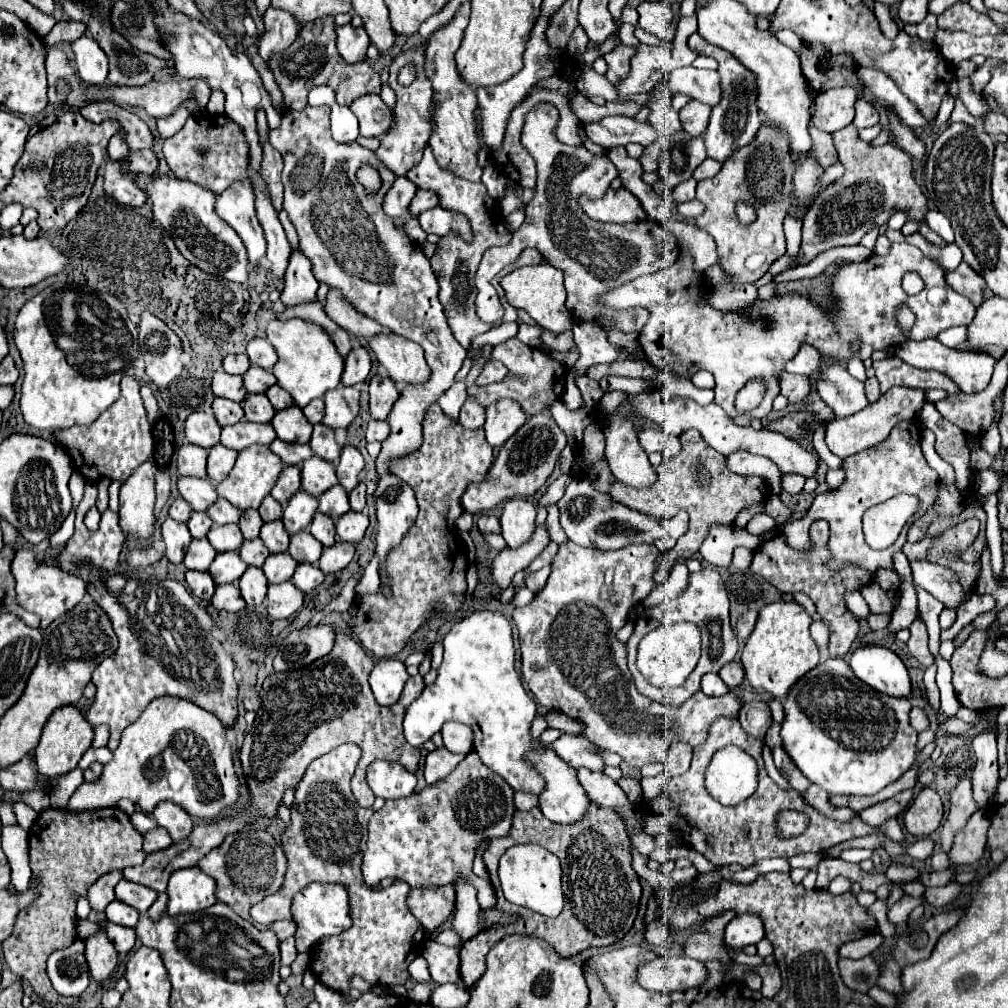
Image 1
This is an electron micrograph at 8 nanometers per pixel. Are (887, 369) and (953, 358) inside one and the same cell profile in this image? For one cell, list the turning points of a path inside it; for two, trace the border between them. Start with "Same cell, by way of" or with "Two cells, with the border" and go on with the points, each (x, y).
Two cells, with the border (892, 354), (898, 357), (898, 360), (904, 361), (913, 367), (938, 371), (947, 375), (949, 379), (952, 379), (957, 384), (960, 392)

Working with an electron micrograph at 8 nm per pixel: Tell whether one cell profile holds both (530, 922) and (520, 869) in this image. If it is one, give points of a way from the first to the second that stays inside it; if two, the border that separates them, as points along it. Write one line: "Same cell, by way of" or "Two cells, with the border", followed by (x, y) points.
Two cells, with the border (498, 864), (498, 876), (502, 892), (509, 903), (526, 907), (535, 913), (546, 916), (546, 918), (557, 917)

